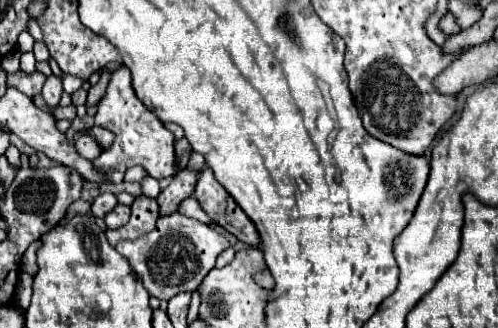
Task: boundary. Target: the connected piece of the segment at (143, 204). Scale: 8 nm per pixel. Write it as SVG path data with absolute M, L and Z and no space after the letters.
M138 196L132 204L132 218L126 224L126 228L120 230L106 230L108 242L112 246L118 244L118 240L134 240L146 232L150 232L156 224L160 216L160 206L156 202L156 198L148 198L148 196Z

